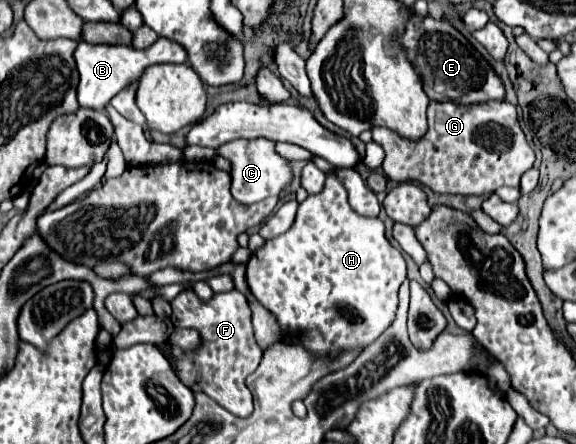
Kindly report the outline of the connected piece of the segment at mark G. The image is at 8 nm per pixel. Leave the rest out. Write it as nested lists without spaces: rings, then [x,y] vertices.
[[[491,100],[481,104],[455,104],[455,102],[430,101],[427,108],[428,130],[427,136],[419,140],[409,140],[399,136],[397,132],[381,126],[371,128],[373,140],[383,144],[385,148],[385,160],[383,160],[383,172],[397,182],[417,180],[435,192],[443,194],[493,194],[501,186],[519,186],[521,176],[533,166],[535,152],[527,144],[527,138],[519,126],[517,110],[507,100]]]

